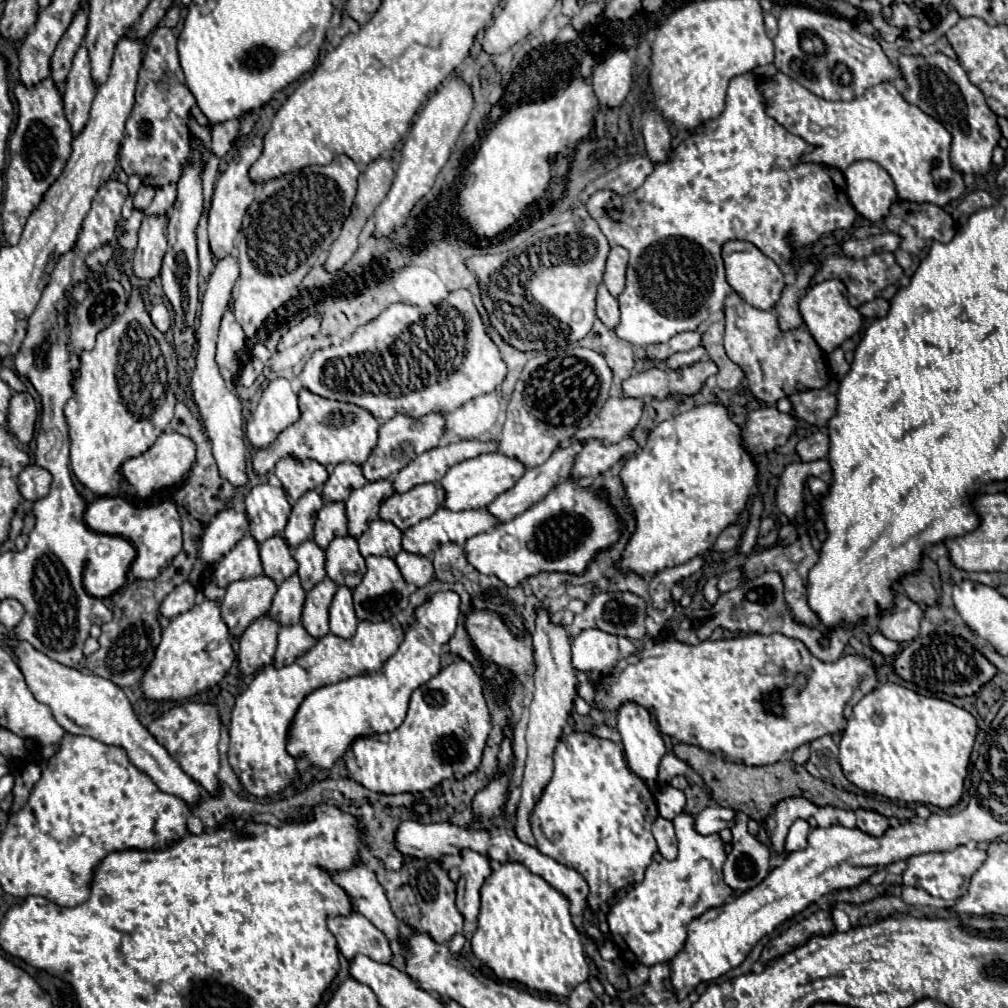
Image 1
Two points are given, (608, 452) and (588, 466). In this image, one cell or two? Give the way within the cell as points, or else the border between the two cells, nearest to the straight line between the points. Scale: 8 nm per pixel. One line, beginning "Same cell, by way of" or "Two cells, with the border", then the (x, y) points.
Same cell, by way of (602, 465)

